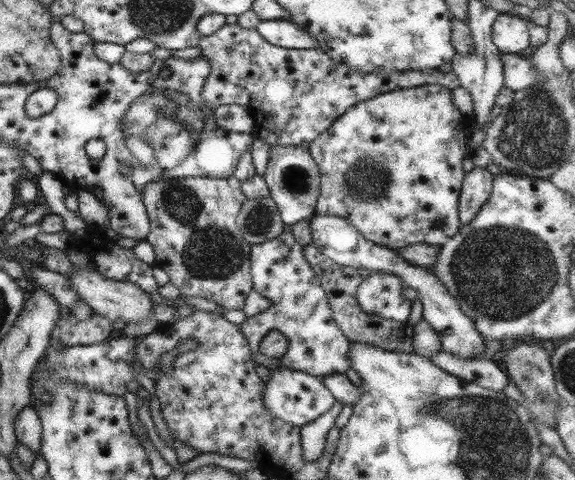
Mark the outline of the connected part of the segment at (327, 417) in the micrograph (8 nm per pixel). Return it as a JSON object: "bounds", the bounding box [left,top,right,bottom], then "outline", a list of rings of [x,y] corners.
{"bounds":[298,400,343,462],"outline":[[[335,400],[326,413],[298,428],[301,458],[304,462],[313,462],[322,457],[327,433],[333,428],[336,416],[343,406],[341,401]]]}

